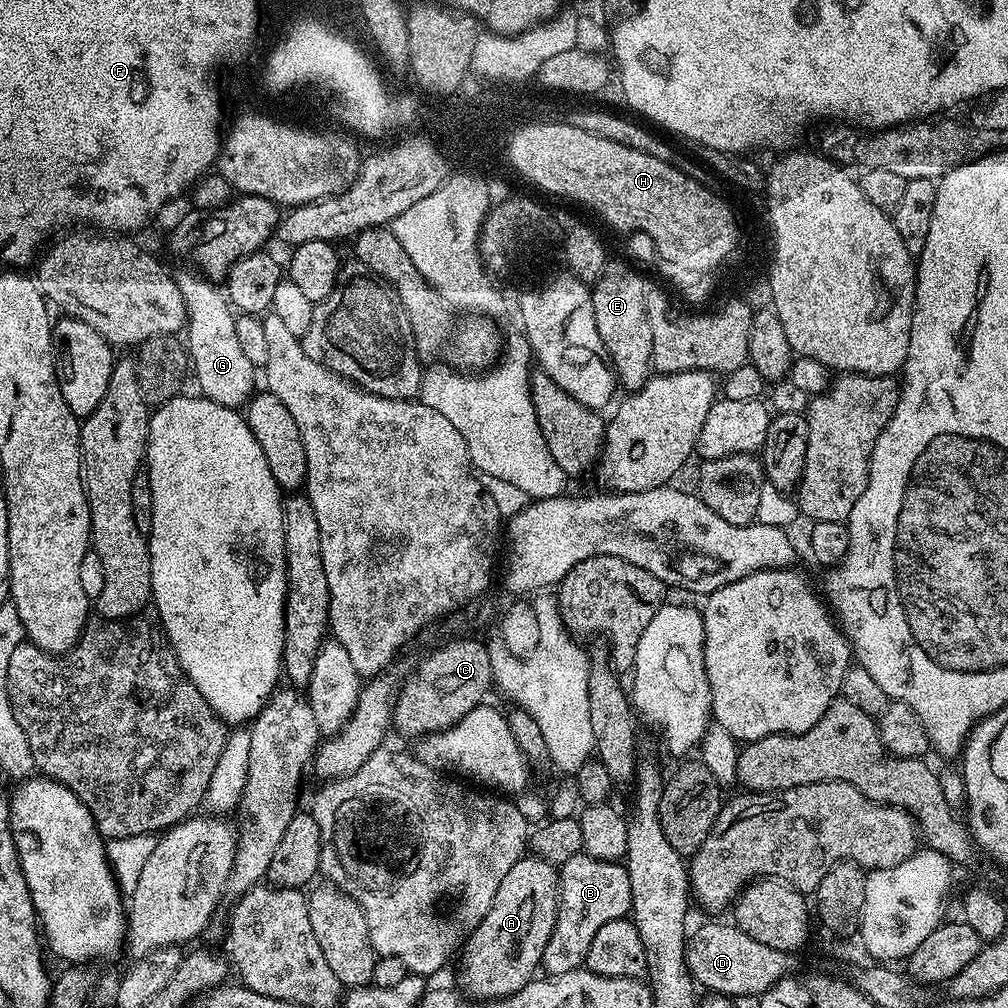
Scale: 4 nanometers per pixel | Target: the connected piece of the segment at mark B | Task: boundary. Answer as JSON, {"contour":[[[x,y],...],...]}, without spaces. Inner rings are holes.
{"contour":[[[587,854],[569,856],[558,868],[556,921],[550,938],[544,947],[543,967],[549,973],[555,974],[583,965],[590,950],[590,942],[594,942],[594,934],[598,929],[607,920],[627,917],[631,911],[630,878],[628,877],[628,869],[623,863],[614,860],[599,860]]]}

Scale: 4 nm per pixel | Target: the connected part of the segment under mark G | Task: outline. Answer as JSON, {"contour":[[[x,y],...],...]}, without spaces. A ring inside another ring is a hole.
{"contour":[[[199,271],[175,273],[178,290],[182,290],[182,302],[188,308],[186,343],[190,357],[190,368],[194,380],[200,383],[199,391],[208,400],[218,402],[227,408],[239,409],[247,405],[258,380],[257,365],[246,358],[238,333],[234,331],[237,313],[228,303],[227,295],[220,292],[215,283]]]}

